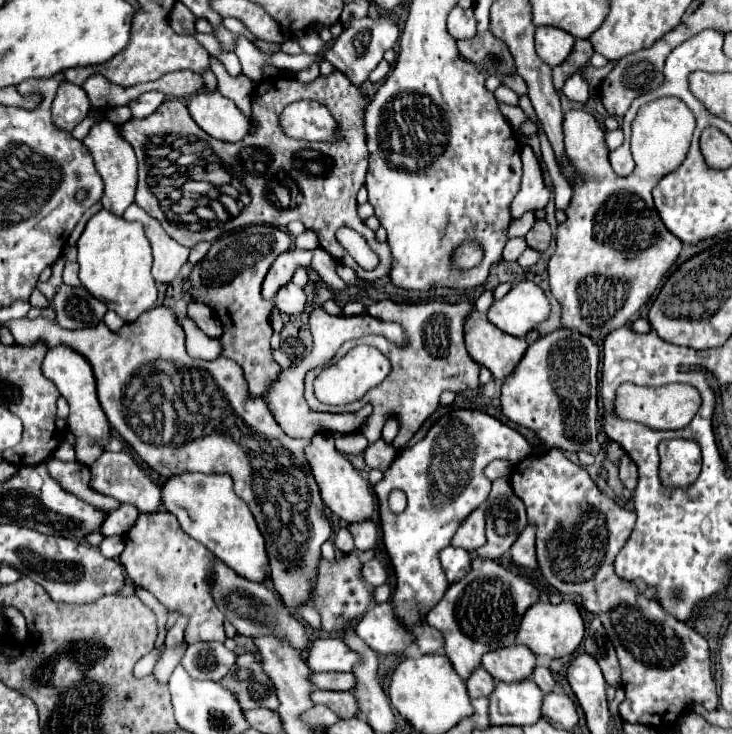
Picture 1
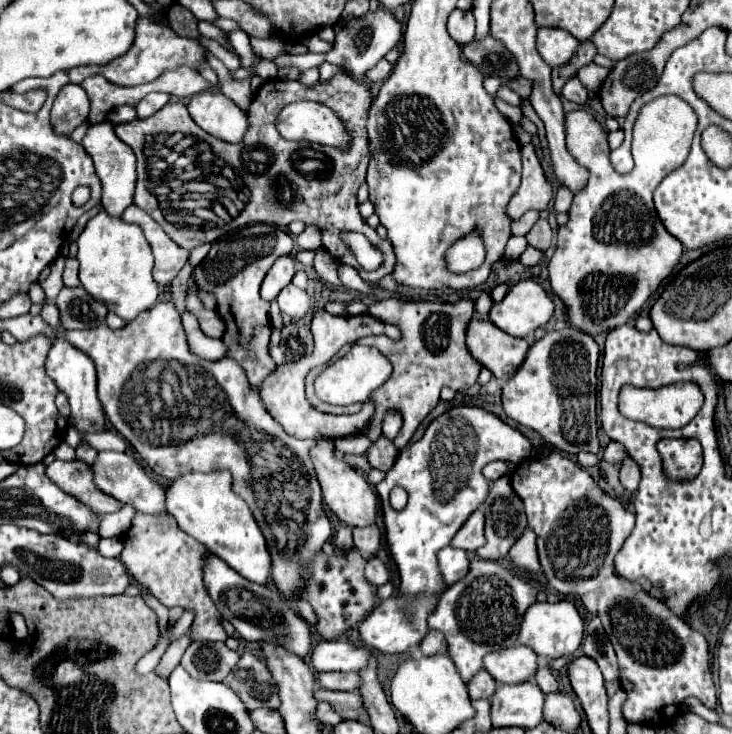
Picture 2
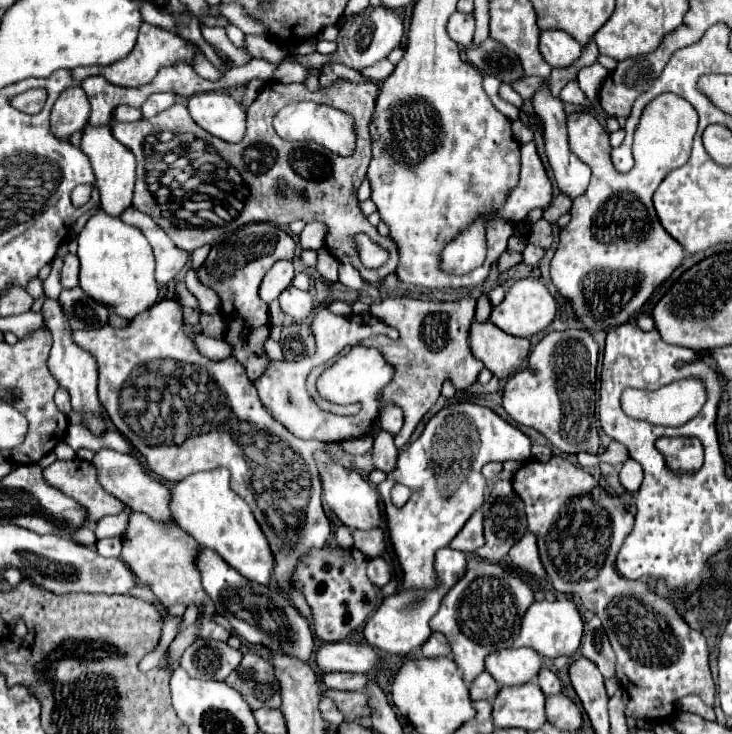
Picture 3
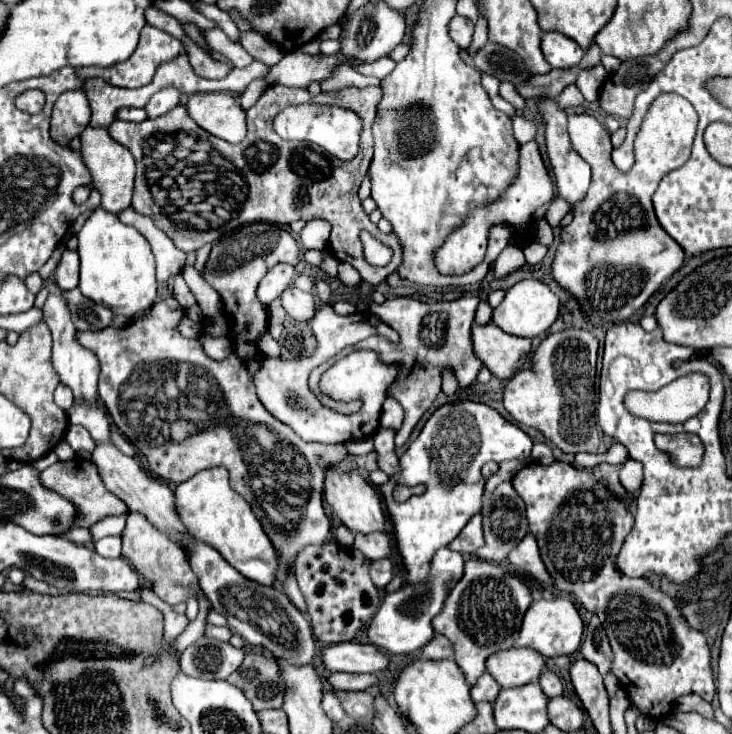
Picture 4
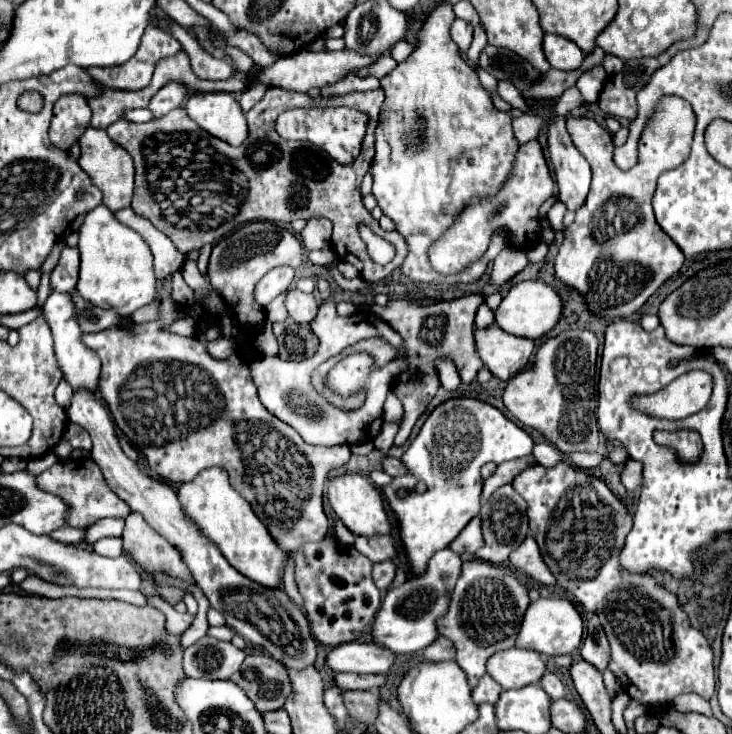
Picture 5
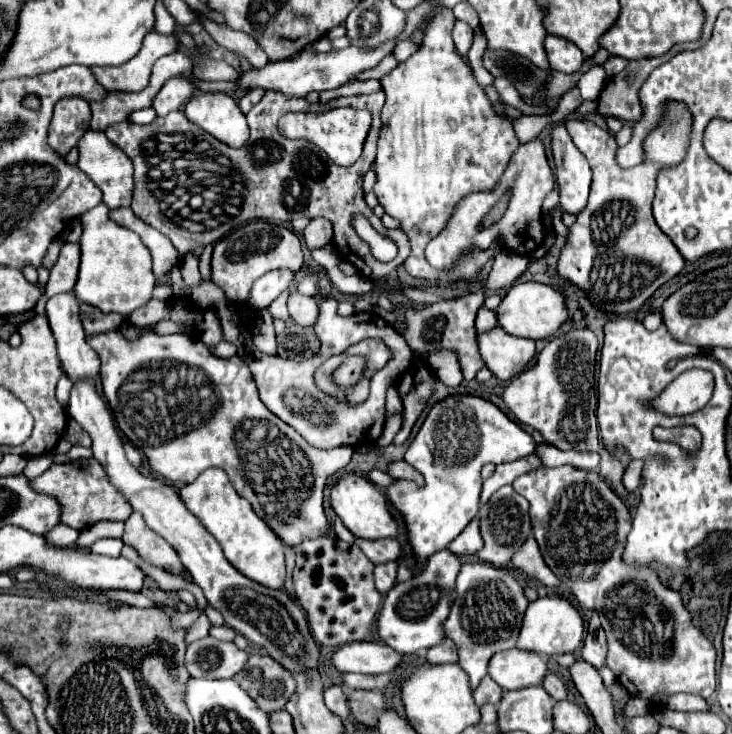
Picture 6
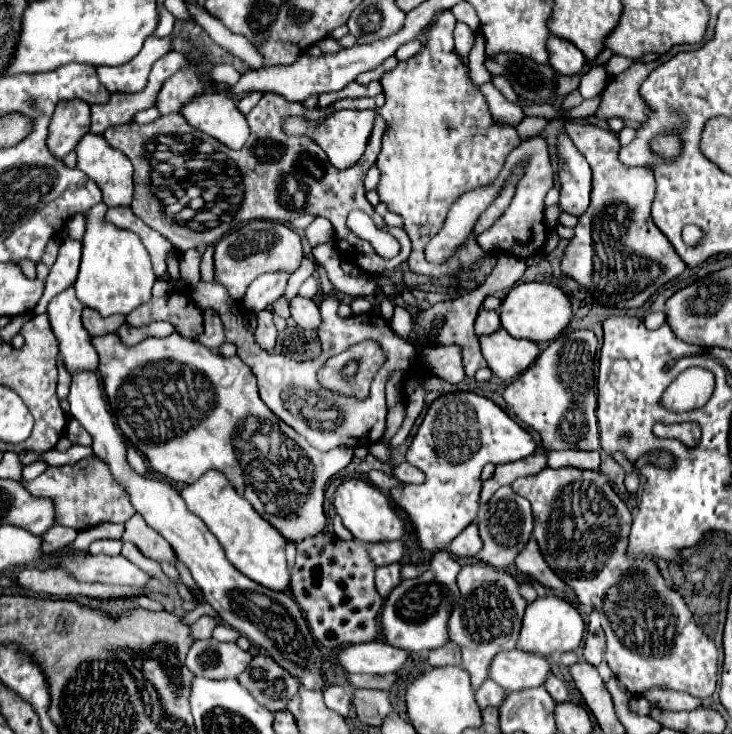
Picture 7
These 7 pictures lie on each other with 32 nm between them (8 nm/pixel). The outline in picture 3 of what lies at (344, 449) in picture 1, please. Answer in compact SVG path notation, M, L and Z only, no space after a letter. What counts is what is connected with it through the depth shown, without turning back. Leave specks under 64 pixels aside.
M370 436L352 438L352 440L340 442L340 446L342 446L344 452L348 452L348 454L366 454L366 452L372 450L372 438L370 438Z

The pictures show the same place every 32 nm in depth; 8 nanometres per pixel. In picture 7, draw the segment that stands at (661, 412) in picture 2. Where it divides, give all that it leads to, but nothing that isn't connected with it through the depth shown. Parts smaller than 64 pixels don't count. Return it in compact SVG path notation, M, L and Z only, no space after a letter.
M688 368L664 392L662 404L674 412L702 408L714 392L714 374L706 368Z

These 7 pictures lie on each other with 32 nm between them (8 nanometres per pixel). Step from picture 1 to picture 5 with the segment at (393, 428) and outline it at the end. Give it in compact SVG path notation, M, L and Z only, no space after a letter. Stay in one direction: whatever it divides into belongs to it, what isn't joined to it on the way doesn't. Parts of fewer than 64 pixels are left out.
M390 390L388 392L388 398L386 398L386 404L384 404L384 420L386 422L400 422L402 420L402 404L400 400L396 398L396 394Z

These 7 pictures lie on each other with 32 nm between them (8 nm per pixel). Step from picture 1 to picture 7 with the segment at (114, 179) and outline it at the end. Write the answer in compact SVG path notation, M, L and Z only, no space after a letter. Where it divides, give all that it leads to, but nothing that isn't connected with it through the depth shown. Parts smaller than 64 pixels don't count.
M86 134L80 144L76 146L76 156L78 156L78 168L90 176L102 190L102 202L106 206L128 206L132 202L132 194L134 194L134 182L132 182L132 162L120 152L108 146L108 142L104 140L104 136L96 136L96 134Z

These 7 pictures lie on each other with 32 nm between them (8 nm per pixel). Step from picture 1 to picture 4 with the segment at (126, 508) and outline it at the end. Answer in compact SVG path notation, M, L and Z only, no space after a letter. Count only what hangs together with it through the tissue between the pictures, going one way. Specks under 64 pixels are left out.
M126 516L104 518L104 520L96 522L96 524L90 528L92 540L96 542L96 540L100 540L100 538L106 538L106 536L122 536L124 524L126 524Z

